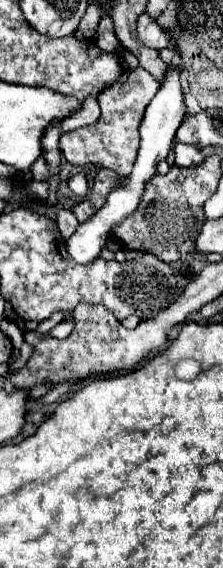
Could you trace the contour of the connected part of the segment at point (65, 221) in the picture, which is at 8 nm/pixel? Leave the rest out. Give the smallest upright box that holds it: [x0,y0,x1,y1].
[56,208,79,240]

